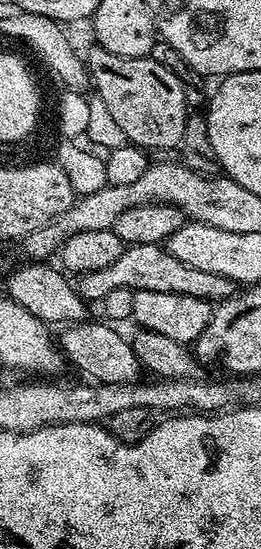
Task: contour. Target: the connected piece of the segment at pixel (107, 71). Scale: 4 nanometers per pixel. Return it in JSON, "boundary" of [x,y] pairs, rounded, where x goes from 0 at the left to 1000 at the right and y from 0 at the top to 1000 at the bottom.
{"boundary":[[[383,84],[330,100],[330,120],[349,157],[368,157],[364,179],[383,180],[421,213],[483,242],[490,259],[513,268],[548,268],[571,277],[644,275],[686,270],[701,257],[728,208],[720,179],[705,175],[705,151],[636,118],[605,118],[579,104],[452,104]]]}

